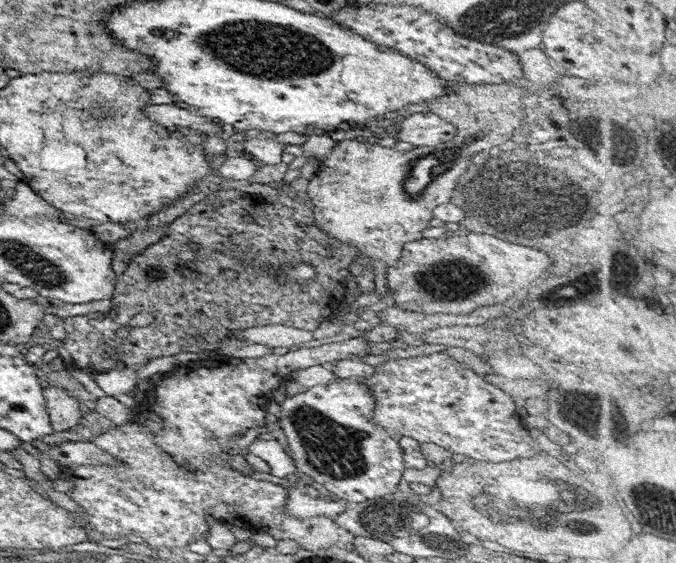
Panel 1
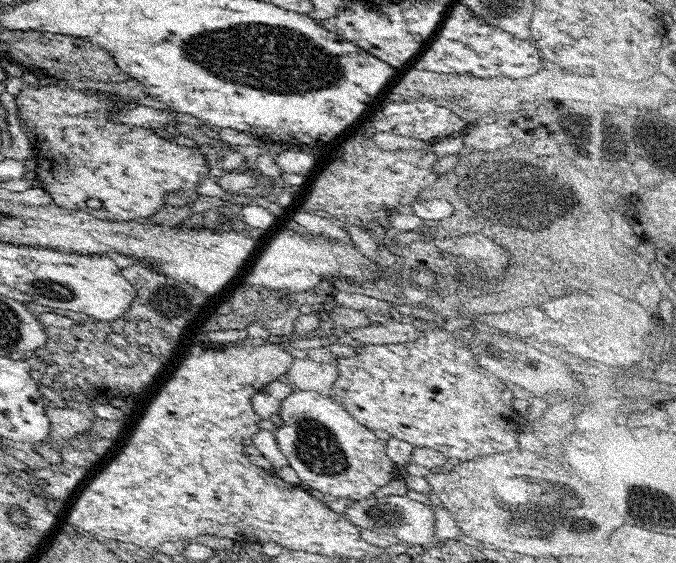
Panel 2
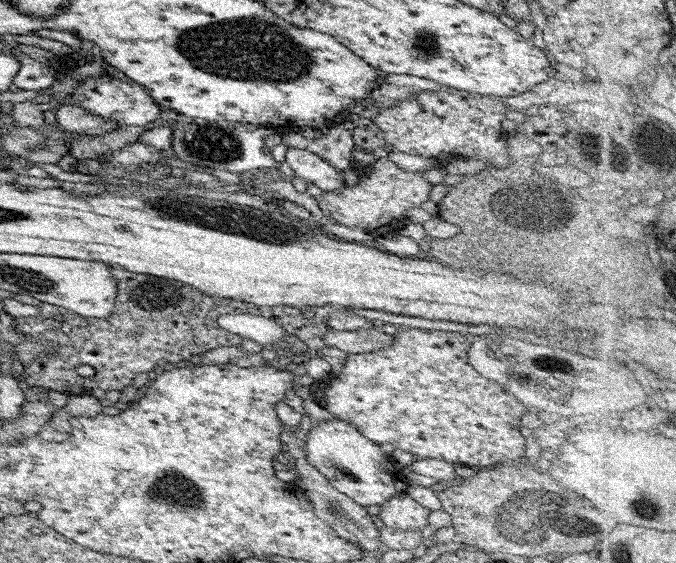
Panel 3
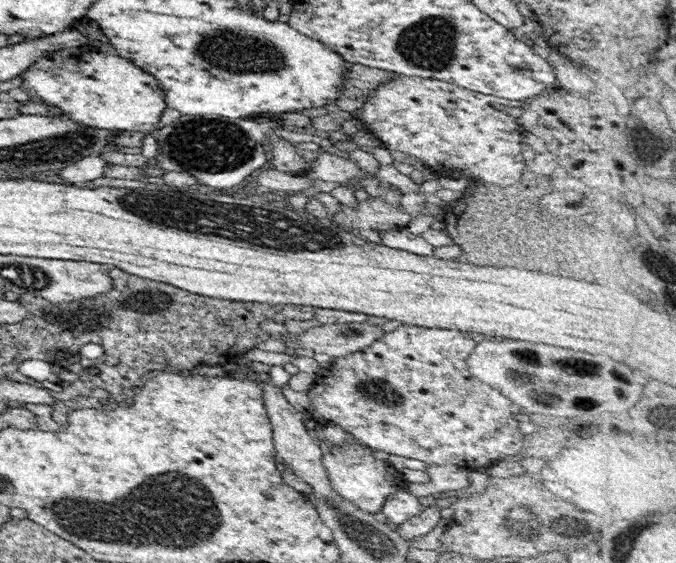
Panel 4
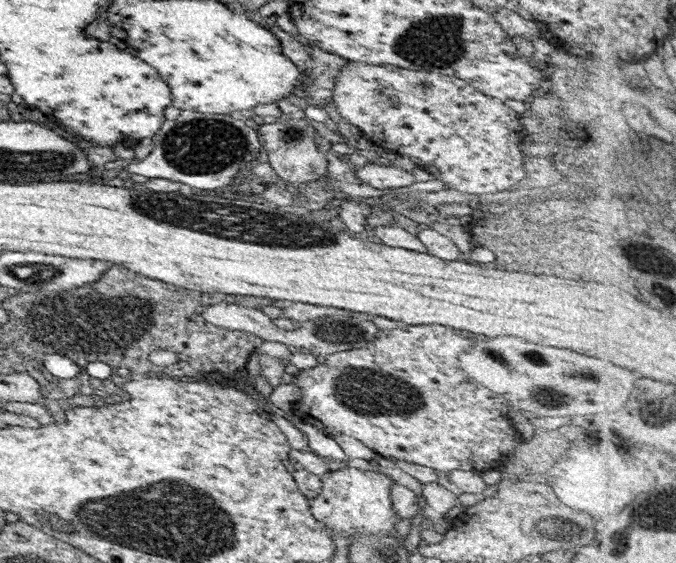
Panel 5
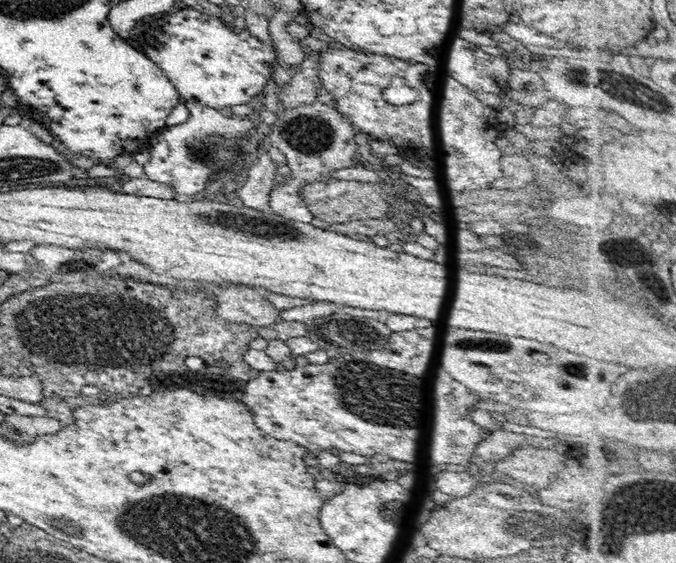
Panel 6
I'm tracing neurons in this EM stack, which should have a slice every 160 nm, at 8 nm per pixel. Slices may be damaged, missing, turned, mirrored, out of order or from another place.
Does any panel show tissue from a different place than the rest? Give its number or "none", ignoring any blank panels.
none

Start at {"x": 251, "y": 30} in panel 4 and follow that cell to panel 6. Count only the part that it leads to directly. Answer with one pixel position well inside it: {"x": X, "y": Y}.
{"x": 207, "y": 61}

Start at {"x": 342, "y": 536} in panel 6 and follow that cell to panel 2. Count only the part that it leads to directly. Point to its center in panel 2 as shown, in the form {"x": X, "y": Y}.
{"x": 331, "y": 453}

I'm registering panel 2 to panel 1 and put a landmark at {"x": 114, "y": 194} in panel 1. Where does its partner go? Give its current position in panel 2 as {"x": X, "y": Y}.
{"x": 121, "y": 199}

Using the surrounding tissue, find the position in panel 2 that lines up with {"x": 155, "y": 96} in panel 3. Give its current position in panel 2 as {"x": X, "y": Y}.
{"x": 163, "y": 102}

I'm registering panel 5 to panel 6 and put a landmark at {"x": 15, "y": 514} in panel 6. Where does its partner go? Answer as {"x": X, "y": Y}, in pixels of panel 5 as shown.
{"x": 10, "y": 513}

